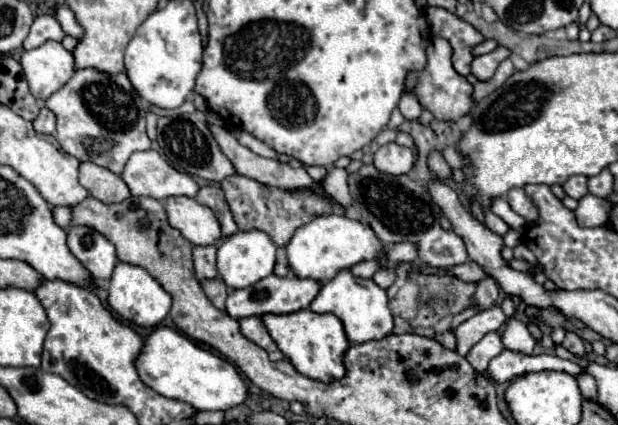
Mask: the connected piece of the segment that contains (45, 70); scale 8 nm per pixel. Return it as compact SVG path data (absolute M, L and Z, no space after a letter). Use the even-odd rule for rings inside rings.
M46 41L44 45L40 45L36 49L24 51L20 65L24 67L24 75L28 79L32 95L40 101L48 99L54 91L58 91L74 75L74 55L70 51L66 51L62 47L62 43L58 43L58 41Z

